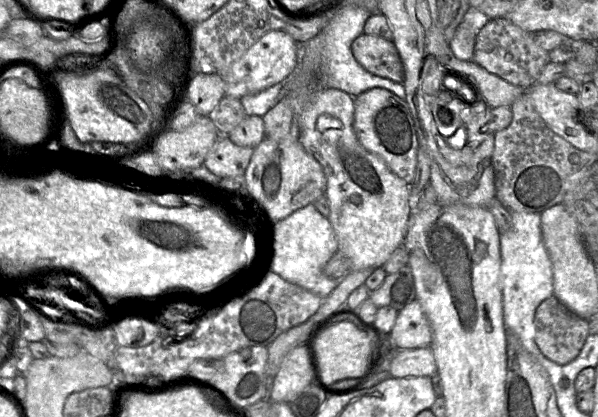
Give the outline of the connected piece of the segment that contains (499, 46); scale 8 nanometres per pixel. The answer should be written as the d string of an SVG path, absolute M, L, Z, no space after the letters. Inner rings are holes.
M505 18L484 20L475 39L472 62L481 66L489 73L498 76L506 82L518 86L523 90L528 90L536 84L537 79L543 68L550 62L549 52L540 47L535 41L532 32L526 32L514 25Z

